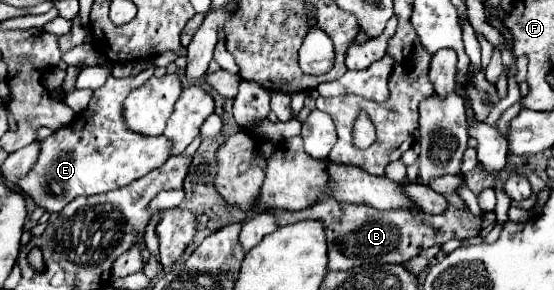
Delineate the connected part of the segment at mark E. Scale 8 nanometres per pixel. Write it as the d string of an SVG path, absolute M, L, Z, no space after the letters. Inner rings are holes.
M153 68L121 80L109 76L107 82L93 92L89 106L79 112L67 128L59 128L49 138L39 140L39 160L27 176L17 180L17 190L35 200L35 204L49 214L55 214L77 196L93 196L123 188L165 164L171 152L171 142L165 140L165 136L139 136L127 130L121 116L127 94L133 88L143 86L151 76Z

